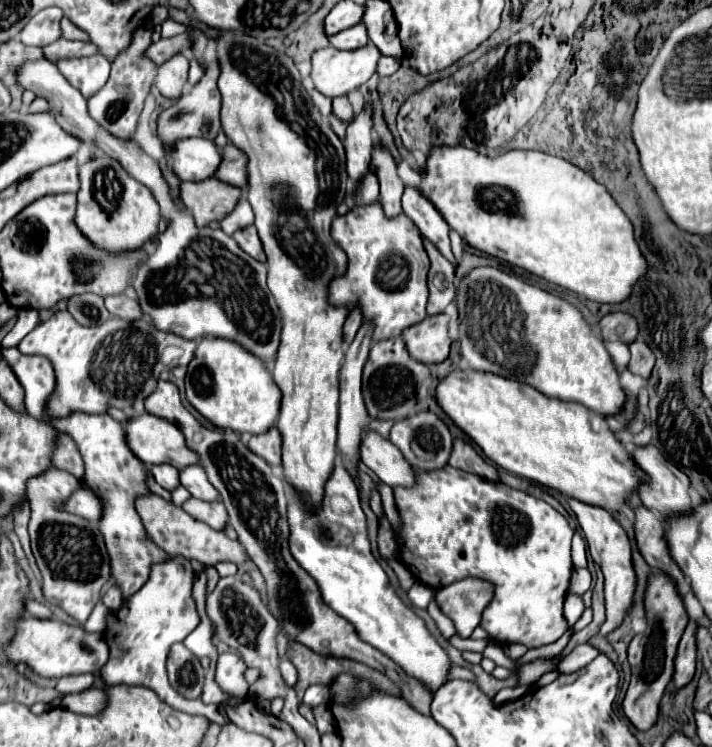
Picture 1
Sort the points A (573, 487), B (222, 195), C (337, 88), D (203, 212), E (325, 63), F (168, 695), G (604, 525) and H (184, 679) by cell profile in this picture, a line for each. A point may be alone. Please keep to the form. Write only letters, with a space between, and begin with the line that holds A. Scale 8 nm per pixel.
A
B D
C E
F
G
H

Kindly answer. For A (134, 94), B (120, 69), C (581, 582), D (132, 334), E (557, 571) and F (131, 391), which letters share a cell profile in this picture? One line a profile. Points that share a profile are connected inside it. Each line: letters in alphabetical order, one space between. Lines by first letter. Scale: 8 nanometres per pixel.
A B
C
D F
E

